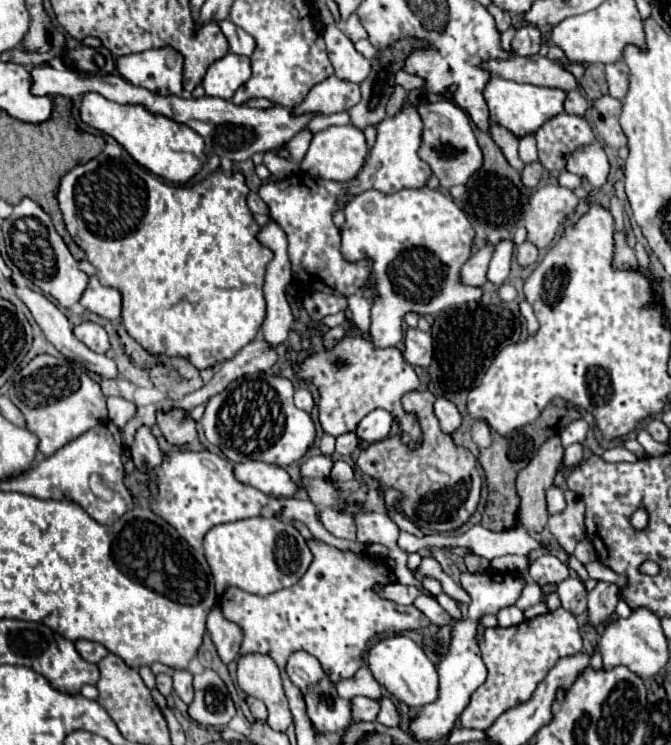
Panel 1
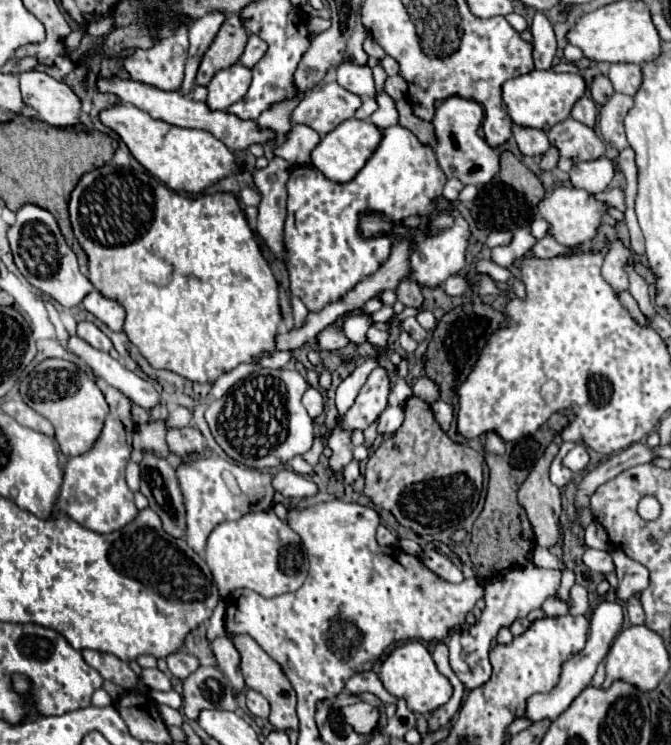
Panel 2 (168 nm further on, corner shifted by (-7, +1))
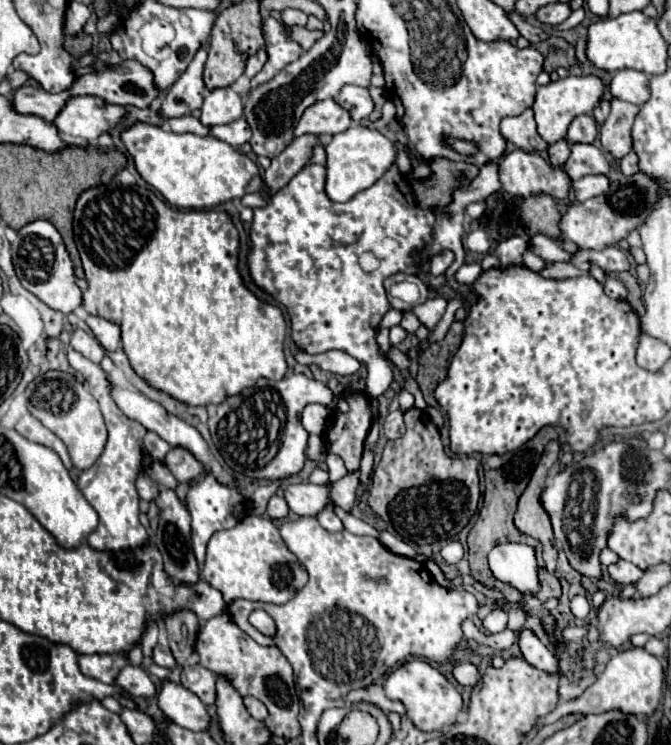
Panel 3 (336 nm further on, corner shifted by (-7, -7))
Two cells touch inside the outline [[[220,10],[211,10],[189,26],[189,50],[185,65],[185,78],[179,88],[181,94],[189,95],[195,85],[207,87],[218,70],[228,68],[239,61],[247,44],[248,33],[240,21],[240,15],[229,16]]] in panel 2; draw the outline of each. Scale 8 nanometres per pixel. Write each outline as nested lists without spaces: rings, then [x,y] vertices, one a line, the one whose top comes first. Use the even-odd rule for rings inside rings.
[[[211,10],[189,26],[189,50],[185,65],[185,78],[179,88],[181,94],[189,95],[195,88],[195,76],[200,61],[212,44],[220,26],[226,20],[225,14],[220,10]]]
[[[240,15],[227,17],[204,54],[195,76],[195,85],[207,87],[218,70],[239,61],[247,44],[248,33]]]

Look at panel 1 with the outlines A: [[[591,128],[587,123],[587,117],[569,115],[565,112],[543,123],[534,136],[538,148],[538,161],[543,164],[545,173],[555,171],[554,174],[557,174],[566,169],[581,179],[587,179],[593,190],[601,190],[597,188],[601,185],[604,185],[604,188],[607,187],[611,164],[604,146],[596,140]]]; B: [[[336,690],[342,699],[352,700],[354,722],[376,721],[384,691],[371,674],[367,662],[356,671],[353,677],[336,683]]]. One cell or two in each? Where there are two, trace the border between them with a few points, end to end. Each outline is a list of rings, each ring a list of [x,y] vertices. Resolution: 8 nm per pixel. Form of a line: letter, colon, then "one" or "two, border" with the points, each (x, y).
A: two, border (595, 140), (577, 148), (567, 158), (565, 162), (566, 168)
B: two, border (351, 699), (362, 695), (379, 701)

